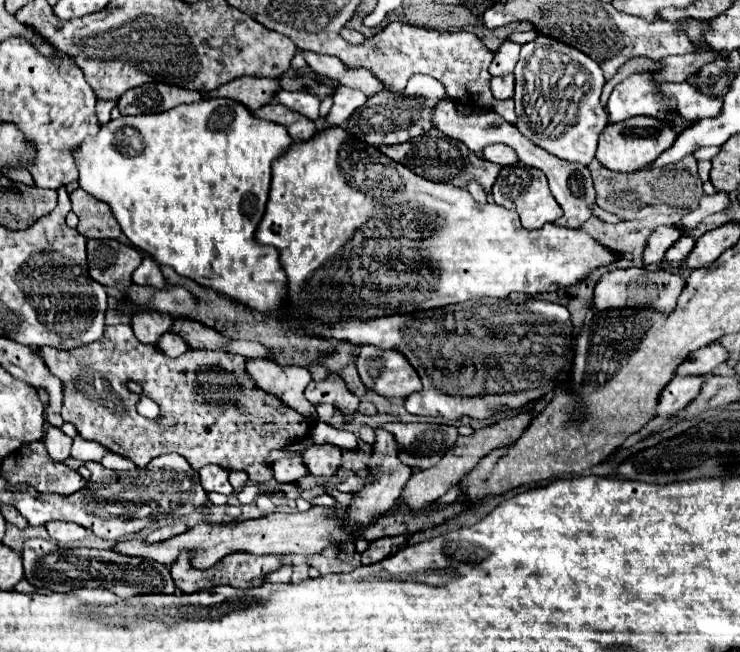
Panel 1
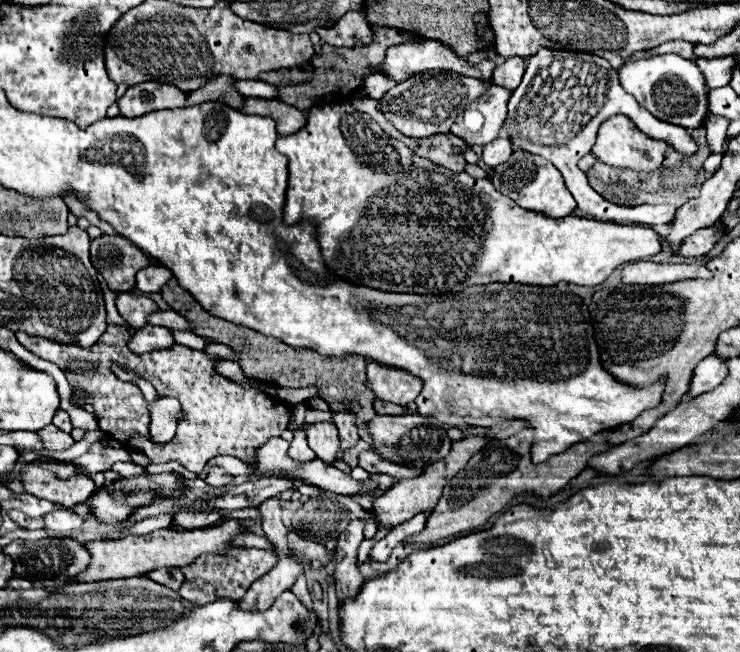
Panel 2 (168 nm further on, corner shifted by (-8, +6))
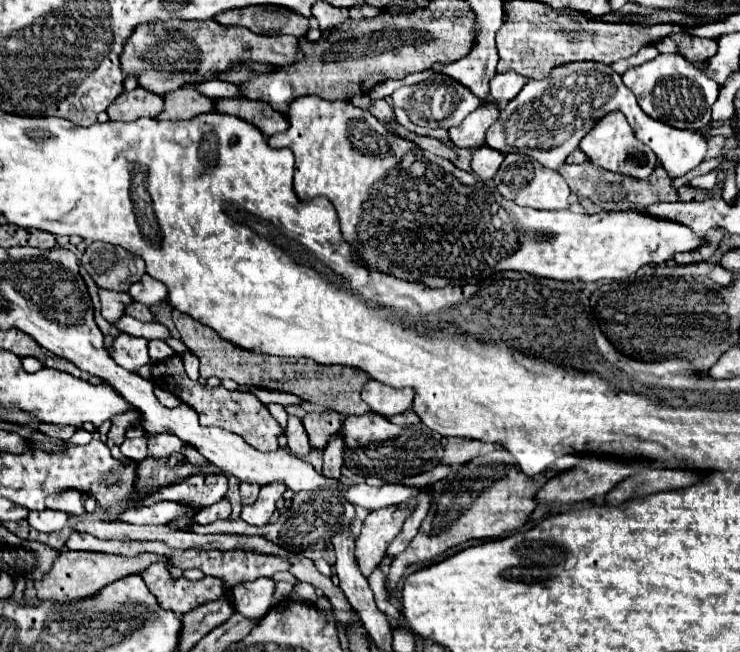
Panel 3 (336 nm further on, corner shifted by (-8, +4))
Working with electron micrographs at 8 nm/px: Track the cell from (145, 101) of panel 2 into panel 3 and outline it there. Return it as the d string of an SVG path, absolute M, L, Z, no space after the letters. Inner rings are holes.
M136 87L134 91L124 91L118 95L116 101L108 107L108 115L112 121L134 121L138 117L158 117L162 109L162 95L144 91L144 87Z

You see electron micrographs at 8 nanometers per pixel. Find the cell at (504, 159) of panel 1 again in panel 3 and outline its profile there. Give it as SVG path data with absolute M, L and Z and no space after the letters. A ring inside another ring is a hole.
M478 147L474 149L474 155L472 155L472 171L482 179L482 181L490 181L494 179L500 163L504 161L504 153L492 149L492 147Z

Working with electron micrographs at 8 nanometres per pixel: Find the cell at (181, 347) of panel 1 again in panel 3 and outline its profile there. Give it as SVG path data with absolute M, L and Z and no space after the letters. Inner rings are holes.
M122 333L122 335L116 337L110 355L124 369L138 371L142 365L150 363L148 339L144 339L144 337L132 337L128 333Z

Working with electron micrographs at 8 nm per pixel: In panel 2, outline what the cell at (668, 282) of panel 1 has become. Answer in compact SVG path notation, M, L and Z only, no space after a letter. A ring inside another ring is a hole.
M636 261L624 267L622 281L632 285L664 285L682 279L710 279L712 273L700 263L650 263L650 261Z

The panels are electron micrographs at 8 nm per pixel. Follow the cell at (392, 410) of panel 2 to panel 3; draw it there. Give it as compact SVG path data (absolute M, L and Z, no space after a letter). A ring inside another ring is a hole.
M408 409L408 411L400 413L400 415L390 417L390 421L392 421L392 423L396 423L396 425L412 425L412 423L420 423L418 415L416 415L412 409Z

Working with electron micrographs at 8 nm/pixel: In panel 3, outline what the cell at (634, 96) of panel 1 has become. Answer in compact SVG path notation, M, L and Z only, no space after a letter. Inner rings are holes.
M678 53L658 55L652 61L632 67L622 75L622 79L624 85L636 95L638 105L646 115L664 121L666 125L672 125L676 129L690 131L700 131L710 123L710 107L714 105L720 91L716 81L706 77L706 73L696 69Z

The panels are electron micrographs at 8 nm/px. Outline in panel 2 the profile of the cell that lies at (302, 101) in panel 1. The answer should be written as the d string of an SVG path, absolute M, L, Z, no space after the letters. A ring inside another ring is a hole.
M256 79L236 81L236 83L234 83L234 89L236 89L240 95L244 95L244 97L264 97L264 99L276 97L276 87L274 87L274 85L268 85L268 83L256 81Z

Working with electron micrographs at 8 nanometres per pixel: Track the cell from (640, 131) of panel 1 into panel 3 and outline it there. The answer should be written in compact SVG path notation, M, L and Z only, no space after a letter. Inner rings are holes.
M616 111L616 113L608 113L606 117L602 117L592 131L580 141L580 149L588 155L588 159L598 165L604 167L608 171L620 173L620 175L630 175L636 179L648 179L652 175L652 171L656 169L656 155L634 137L632 127L628 125L626 117Z

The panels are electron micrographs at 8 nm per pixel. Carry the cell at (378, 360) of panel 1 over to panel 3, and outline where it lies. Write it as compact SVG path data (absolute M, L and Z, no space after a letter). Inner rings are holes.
M370 379L364 385L362 399L372 407L374 413L390 417L396 413L404 413L406 409L412 407L414 391L412 389L394 389L376 379Z

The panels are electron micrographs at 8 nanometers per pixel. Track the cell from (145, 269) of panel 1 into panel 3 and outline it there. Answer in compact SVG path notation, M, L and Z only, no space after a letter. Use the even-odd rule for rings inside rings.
M144 275L140 281L136 281L128 291L136 301L144 305L158 305L166 299L166 287L164 283L152 279L150 275Z

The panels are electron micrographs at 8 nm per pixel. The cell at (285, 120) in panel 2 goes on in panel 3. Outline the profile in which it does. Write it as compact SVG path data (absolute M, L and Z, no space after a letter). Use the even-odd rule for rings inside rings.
M246 97L238 99L216 99L216 111L236 115L252 125L256 125L266 137L272 137L276 133L282 133L288 129L286 115L274 111L264 101L252 101Z

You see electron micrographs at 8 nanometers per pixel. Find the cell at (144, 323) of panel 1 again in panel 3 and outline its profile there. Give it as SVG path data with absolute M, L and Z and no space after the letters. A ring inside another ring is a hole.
M100 291L100 301L102 301L102 315L116 323L126 315L126 307L134 303L134 299L128 293L116 293L116 291Z

